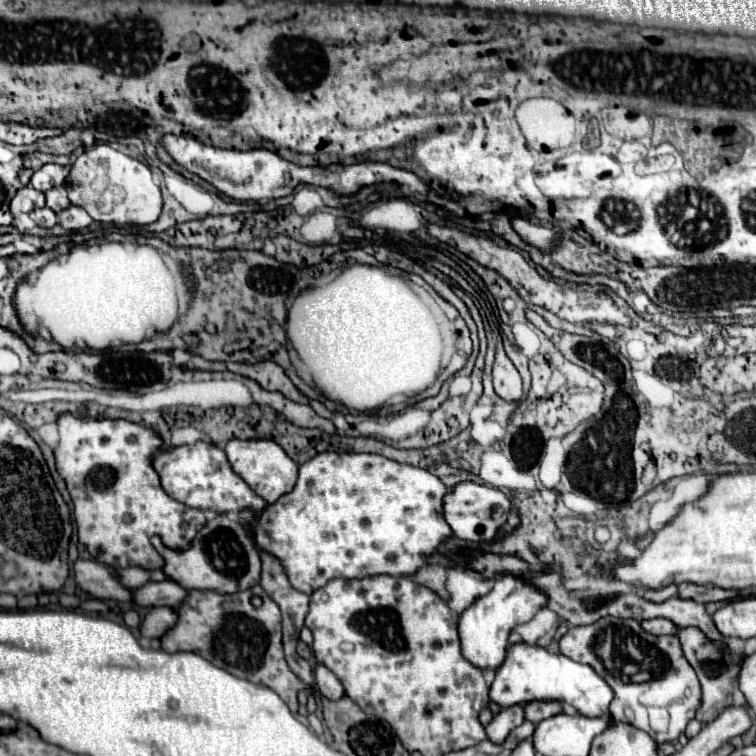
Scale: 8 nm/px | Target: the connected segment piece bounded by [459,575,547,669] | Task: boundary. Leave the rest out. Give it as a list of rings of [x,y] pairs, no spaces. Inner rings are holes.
[[[503,575],[501,579],[495,581],[493,589],[487,595],[477,597],[473,605],[461,613],[459,637],[461,637],[463,655],[481,669],[487,669],[487,667],[497,669],[505,659],[507,639],[509,639],[511,629],[519,623],[533,619],[533,615],[545,605],[547,605],[547,595],[543,591],[525,583],[521,577]]]

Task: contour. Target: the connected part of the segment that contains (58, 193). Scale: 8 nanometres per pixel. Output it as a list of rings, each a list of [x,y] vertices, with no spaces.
[[[53,187],[45,195],[47,195],[47,207],[51,207],[55,213],[61,213],[63,209],[67,209],[71,205],[65,187]]]

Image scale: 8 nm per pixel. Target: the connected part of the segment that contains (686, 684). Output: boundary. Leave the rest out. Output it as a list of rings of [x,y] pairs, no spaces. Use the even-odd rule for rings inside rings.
[[[605,617],[605,619],[599,619],[597,623],[591,623],[591,625],[583,625],[583,627],[571,627],[561,639],[559,639],[559,651],[567,657],[571,657],[573,661],[579,661],[579,663],[587,663],[595,669],[597,675],[601,675],[607,685],[613,689],[615,697],[609,705],[609,713],[613,719],[617,721],[623,721],[623,723],[631,723],[633,727],[637,729],[643,729],[643,731],[649,731],[649,735],[655,739],[655,741],[675,741],[679,737],[679,733],[683,733],[685,725],[695,717],[695,711],[701,703],[701,685],[695,677],[695,671],[693,667],[687,663],[683,651],[681,651],[681,645],[679,645],[679,639],[675,635],[661,635],[661,637],[655,637],[655,635],[649,635],[641,629],[639,621],[635,619],[617,619],[617,617]],[[625,665],[637,665],[639,671],[645,671],[649,675],[647,681],[643,683],[635,683],[635,681],[629,681],[629,675],[623,675],[623,667]],[[627,683],[633,683],[633,699],[627,699]],[[675,703],[679,707],[679,711],[671,713],[669,717],[669,727],[665,733],[657,733],[653,731],[651,733],[651,727],[649,727],[649,715],[647,713],[625,713],[627,707],[637,707],[637,705],[671,705]]]

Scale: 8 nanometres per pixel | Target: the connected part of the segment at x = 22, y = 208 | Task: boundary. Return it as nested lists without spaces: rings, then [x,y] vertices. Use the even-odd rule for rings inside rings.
[[[31,185],[23,187],[17,191],[17,195],[11,201],[11,213],[17,217],[21,213],[29,213],[37,207],[45,207],[45,195],[37,189],[33,189]]]

